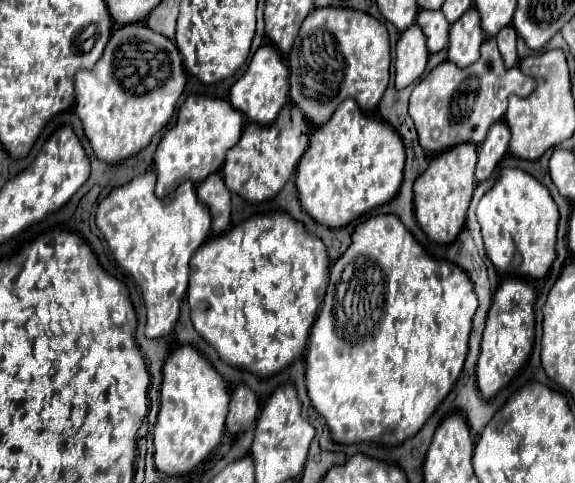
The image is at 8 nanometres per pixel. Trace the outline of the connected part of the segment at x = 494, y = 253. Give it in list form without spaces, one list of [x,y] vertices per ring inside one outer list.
[[[514,167],[502,169],[496,183],[484,193],[476,209],[484,247],[498,273],[542,279],[556,257],[558,207],[550,191],[530,173]]]

